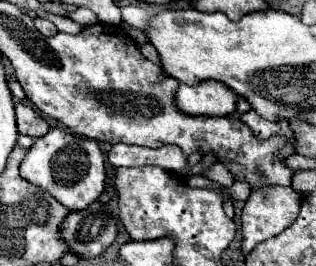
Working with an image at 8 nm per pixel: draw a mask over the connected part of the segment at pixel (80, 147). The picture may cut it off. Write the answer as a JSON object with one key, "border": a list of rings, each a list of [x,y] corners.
{"border":[[[52,128],[46,136],[36,138],[20,166],[20,176],[34,186],[48,190],[60,204],[70,210],[82,210],[96,202],[104,190],[104,154],[96,140],[82,138],[60,128]]]}

